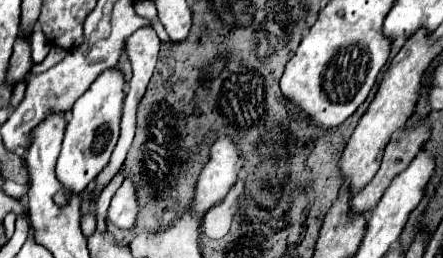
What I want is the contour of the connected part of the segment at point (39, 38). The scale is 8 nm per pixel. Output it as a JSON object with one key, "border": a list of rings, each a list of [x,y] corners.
{"border":[[[35,27],[33,35],[31,35],[31,57],[35,63],[41,63],[45,59],[45,55],[49,53],[49,41],[45,37],[45,33],[41,31],[41,27]]]}

